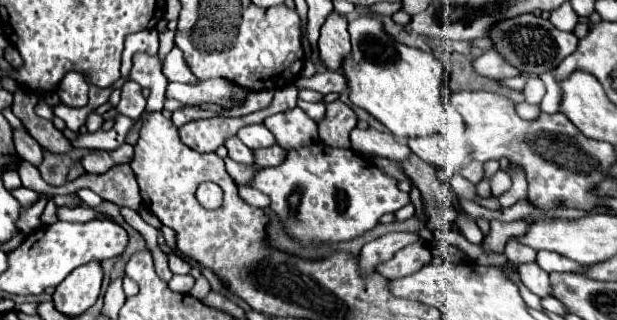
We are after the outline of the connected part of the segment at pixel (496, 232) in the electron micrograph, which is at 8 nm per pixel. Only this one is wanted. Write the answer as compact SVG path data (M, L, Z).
M491 221L491 233L485 237L483 247L495 253L503 253L505 243L509 237L519 237L527 231L529 223L525 221L511 221L511 223L501 223L501 221Z

